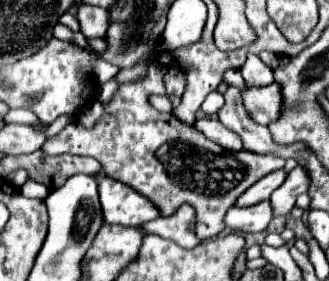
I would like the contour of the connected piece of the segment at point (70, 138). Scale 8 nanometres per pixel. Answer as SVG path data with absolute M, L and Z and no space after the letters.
M151 60L143 78L121 84L113 100L105 106L103 118L95 130L85 130L81 124L73 122L57 136L49 138L41 150L51 156L77 154L95 158L101 164L101 176L131 186L135 192L149 198L161 216L175 214L185 202L191 204L195 208L195 234L199 240L209 240L225 228L223 214L227 208L231 208L253 182L283 168L285 162L247 150L229 152L205 138L195 126L187 126L173 114L161 114L151 108L147 96L165 94L165 74L167 66Z

